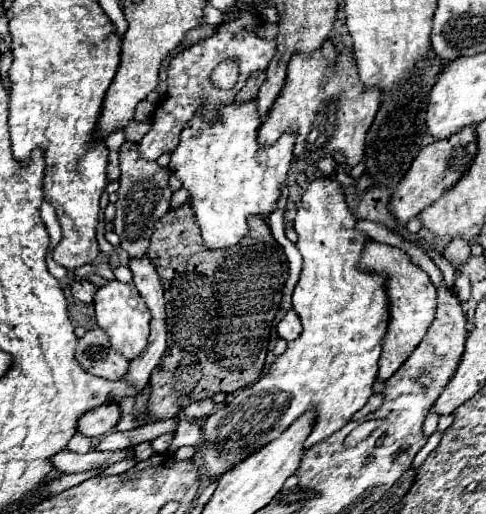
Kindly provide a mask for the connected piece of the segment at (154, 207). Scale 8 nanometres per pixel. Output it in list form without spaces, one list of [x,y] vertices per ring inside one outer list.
[[[128,141],[120,147],[120,171],[122,175],[120,175],[120,189],[116,201],[114,231],[120,235],[120,247],[130,257],[142,257],[148,251],[154,225],[170,209],[170,197],[172,197],[172,191],[168,187],[170,171],[162,169],[156,161],[144,161],[136,153],[136,143],[128,143]]]

